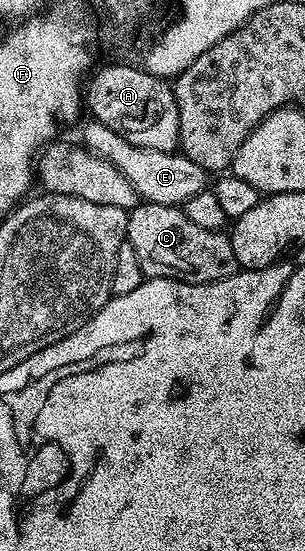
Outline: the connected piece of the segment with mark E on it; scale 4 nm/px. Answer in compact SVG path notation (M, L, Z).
M94 119L85 121L82 122L82 125L84 124L83 138L81 138L83 148L97 154L109 163L113 163L129 179L129 183L133 183L133 187L139 192L139 196L144 202L152 201L158 205L181 207L189 199L193 199L193 195L208 188L209 174L207 170L197 167L197 163L193 163L193 159L184 157L182 152L166 153L137 147L133 143L121 139L121 135L117 135L117 131L105 127L105 123Z

